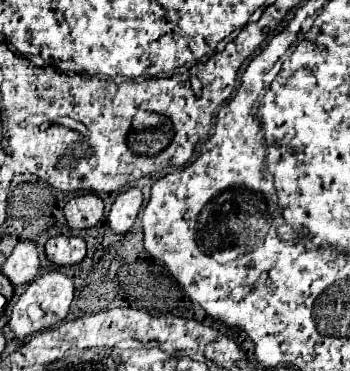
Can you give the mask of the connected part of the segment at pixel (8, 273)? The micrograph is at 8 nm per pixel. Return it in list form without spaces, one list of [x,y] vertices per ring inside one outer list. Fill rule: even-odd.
[[[30,240],[20,242],[14,252],[8,256],[8,260],[2,266],[2,274],[12,282],[14,288],[32,282],[38,274],[40,262],[36,254],[36,244]]]

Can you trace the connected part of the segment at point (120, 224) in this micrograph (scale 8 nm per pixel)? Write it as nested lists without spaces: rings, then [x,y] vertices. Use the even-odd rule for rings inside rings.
[[[130,188],[130,190],[122,192],[114,200],[110,214],[108,214],[110,230],[114,234],[126,234],[132,228],[138,212],[140,212],[140,206],[142,206],[142,192],[138,188]]]

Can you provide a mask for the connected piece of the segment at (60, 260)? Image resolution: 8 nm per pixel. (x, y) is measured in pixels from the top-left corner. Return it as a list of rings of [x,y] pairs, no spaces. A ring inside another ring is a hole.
[[[54,236],[46,242],[46,256],[58,266],[80,264],[86,256],[86,242],[74,236]]]

